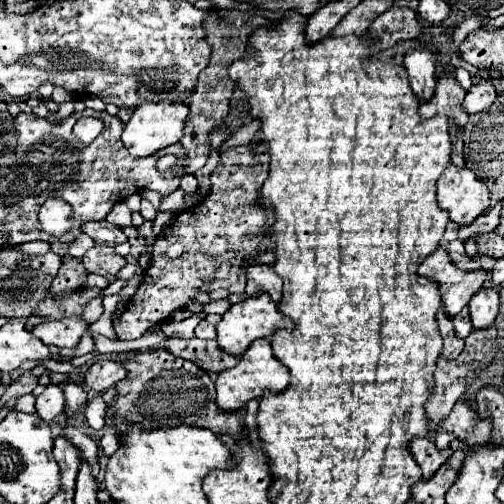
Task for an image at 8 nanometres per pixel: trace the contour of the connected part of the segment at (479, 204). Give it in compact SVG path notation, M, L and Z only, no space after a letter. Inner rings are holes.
M448 165L438 179L438 205L456 225L470 225L490 207L488 187L470 169Z

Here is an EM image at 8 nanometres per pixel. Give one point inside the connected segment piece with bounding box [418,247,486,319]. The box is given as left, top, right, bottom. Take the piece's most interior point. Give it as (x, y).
(457, 287)

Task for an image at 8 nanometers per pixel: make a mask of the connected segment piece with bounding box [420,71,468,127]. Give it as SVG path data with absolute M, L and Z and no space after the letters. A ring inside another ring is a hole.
M444 71L444 75L438 77L432 101L420 105L420 119L430 119L436 117L440 111L444 111L448 119L454 119L458 127L464 127L468 123L468 115L462 111L464 95L466 93L458 85L458 81L448 71Z

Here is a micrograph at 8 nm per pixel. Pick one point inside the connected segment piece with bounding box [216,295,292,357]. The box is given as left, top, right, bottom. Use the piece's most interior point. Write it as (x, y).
(258, 317)

